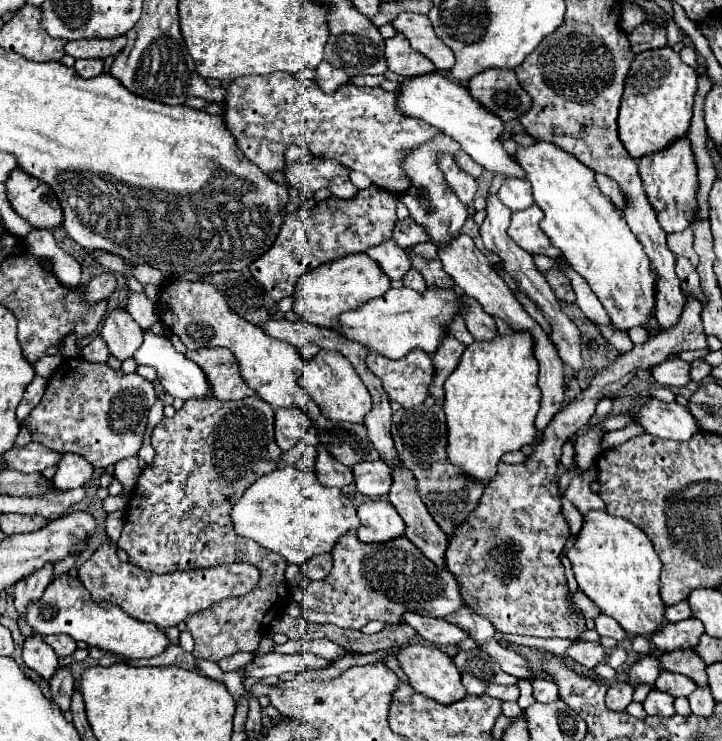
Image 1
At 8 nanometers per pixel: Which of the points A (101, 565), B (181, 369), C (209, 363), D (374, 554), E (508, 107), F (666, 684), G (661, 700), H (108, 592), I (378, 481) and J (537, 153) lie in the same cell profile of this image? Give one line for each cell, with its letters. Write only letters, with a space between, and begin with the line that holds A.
A H
B
C
D
E
F
G
I
J

